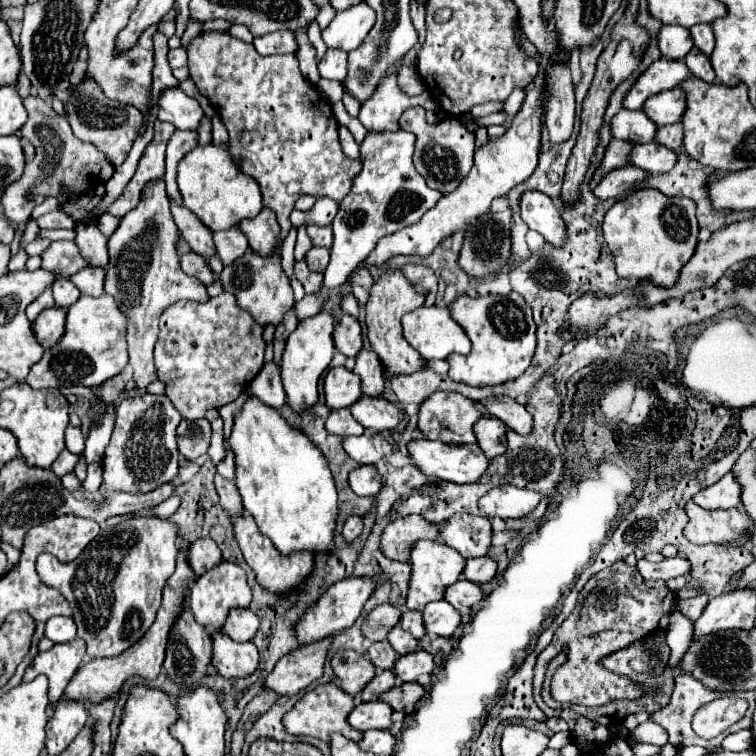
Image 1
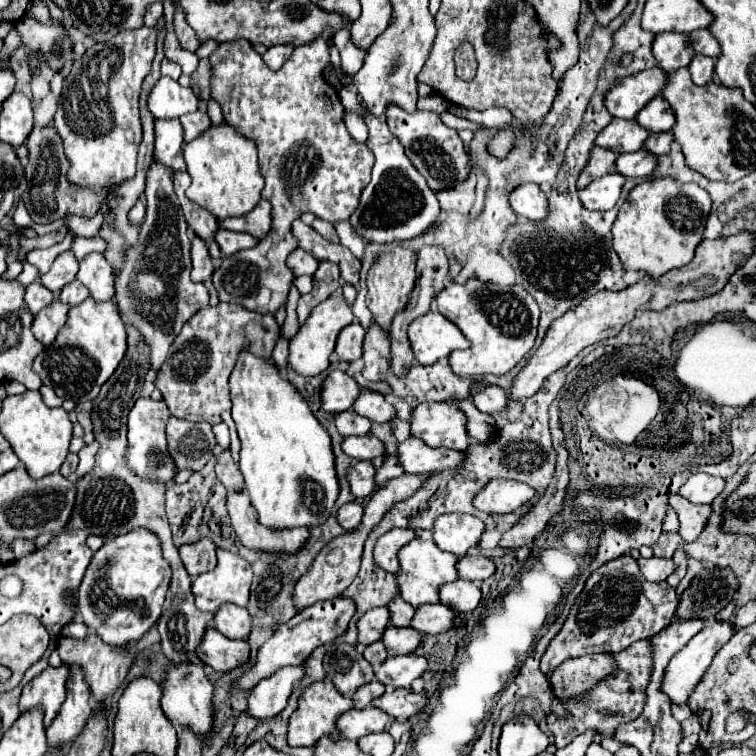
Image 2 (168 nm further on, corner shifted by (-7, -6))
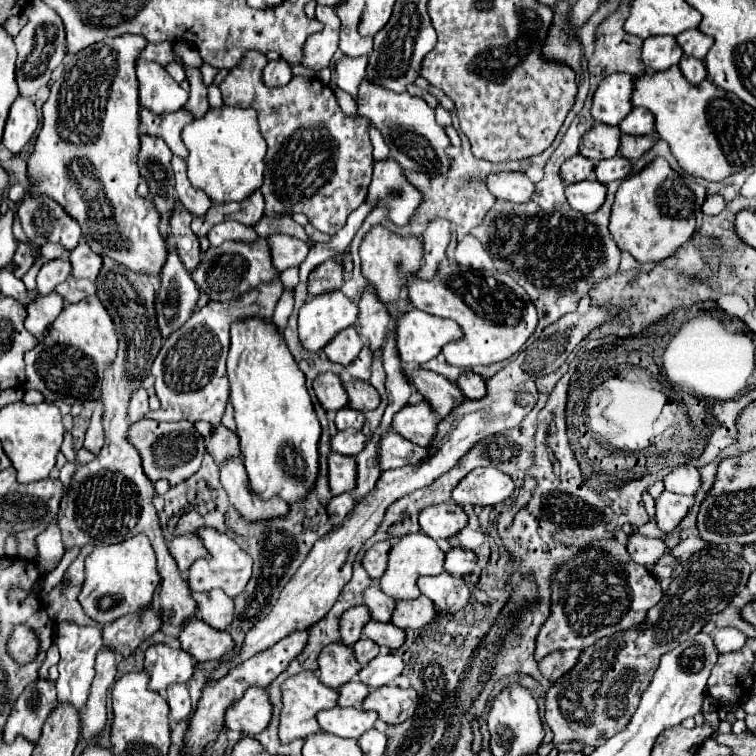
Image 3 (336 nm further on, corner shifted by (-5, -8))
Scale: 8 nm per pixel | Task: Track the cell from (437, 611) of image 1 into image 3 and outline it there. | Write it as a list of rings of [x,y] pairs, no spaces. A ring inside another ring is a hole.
[[[418,596],[414,600],[398,600],[392,612],[392,622],[398,628],[422,628],[434,618],[436,610],[430,598]]]

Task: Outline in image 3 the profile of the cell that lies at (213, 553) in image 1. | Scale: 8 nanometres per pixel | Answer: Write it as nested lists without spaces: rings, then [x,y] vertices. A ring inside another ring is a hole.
[[[194,534],[176,536],[174,540],[168,542],[168,550],[174,556],[174,560],[182,572],[186,572],[194,560],[206,556],[206,550],[202,548],[200,538]]]

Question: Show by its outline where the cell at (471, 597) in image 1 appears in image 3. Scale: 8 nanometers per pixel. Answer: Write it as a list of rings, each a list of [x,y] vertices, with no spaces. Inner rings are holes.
[[[448,572],[438,576],[420,576],[418,588],[434,602],[440,612],[448,614],[458,612],[470,600],[470,590],[464,580],[460,576],[450,576]]]

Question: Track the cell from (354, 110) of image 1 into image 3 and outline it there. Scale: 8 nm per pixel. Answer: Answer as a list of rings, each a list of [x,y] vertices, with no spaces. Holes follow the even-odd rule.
[[[338,86],[334,88],[334,92],[336,92],[336,100],[338,100],[342,112],[350,114],[350,116],[356,116],[356,102],[354,102],[354,98],[348,92],[344,92],[342,88],[338,88]]]

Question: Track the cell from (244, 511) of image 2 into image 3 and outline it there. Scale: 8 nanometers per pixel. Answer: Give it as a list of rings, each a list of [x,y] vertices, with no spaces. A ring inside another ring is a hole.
[[[240,456],[230,458],[228,462],[222,462],[220,482],[226,488],[232,506],[246,520],[264,520],[264,518],[282,516],[288,512],[288,504],[278,500],[278,496],[272,496],[270,500],[258,500],[258,496],[254,496]]]

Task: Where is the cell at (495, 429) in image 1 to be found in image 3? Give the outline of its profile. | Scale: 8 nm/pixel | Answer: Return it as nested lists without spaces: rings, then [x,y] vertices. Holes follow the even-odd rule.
[[[414,368],[414,370],[406,372],[406,378],[410,378],[410,384],[414,386],[414,390],[418,394],[422,394],[422,398],[430,404],[430,408],[434,408],[434,412],[440,418],[444,418],[458,404],[464,402],[464,396],[456,388],[456,384],[452,384],[450,380],[446,380],[444,376],[432,372],[432,370]]]

